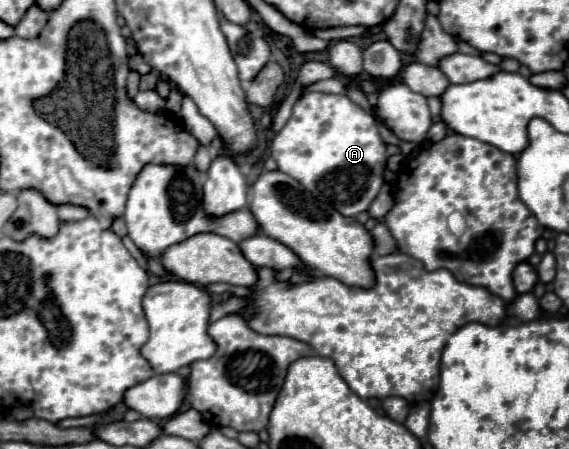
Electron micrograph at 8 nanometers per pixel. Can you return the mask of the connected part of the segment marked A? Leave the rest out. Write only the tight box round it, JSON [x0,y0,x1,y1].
[270,91,386,217]

